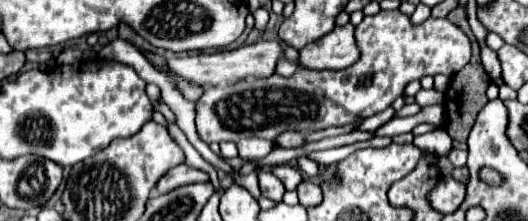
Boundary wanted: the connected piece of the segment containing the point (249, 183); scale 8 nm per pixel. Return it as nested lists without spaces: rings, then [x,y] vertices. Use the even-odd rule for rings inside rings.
[[[234,171],[234,183],[237,185],[244,185],[250,193],[252,193],[252,197],[260,197],[260,189],[258,189],[258,177],[256,177],[256,171],[252,171],[250,175],[246,175],[246,177],[240,177],[238,175],[238,171]]]

